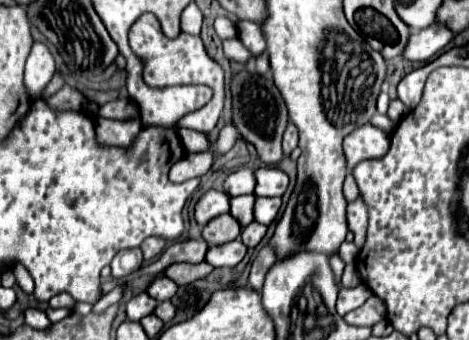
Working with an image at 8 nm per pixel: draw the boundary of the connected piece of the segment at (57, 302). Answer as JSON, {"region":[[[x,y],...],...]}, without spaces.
{"region":[[[57,294],[57,296],[53,296],[51,300],[49,300],[49,308],[73,308],[75,306],[75,302],[73,302],[73,298],[69,296],[69,294]]]}

